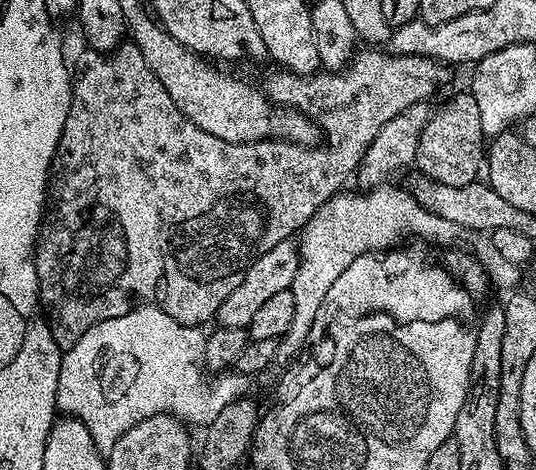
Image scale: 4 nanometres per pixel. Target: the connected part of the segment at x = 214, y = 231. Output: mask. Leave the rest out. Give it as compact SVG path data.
M123 43L117 49L106 52L91 49L89 47L83 48L83 53L78 57L78 69L76 65L76 72L72 77L72 92L70 95L70 110L68 111L68 119L64 119L64 131L60 135L60 143L54 152L54 161L50 164L50 176L48 178L48 196L44 206L44 216L42 224L38 231L38 239L34 246L34 266L36 267L36 279L38 280L38 299L42 306L43 314L46 322L50 325L52 331L52 339L56 339L59 349L65 351L75 345L80 339L80 335L84 335L84 331L88 331L96 323L100 323L104 319L116 319L122 317L128 312L141 304L154 305L160 311L164 311L168 315L172 315L172 319L176 319L176 323L184 323L185 325L197 325L199 327L205 326L205 321L213 322L218 316L218 308L220 303L224 303L224 299L228 299L228 295L232 295L232 291L236 291L236 287L240 287L240 283L244 280L244 275L248 271L248 267L260 255L264 255L268 251L272 251L272 247L276 247L281 241L291 240L302 228L310 222L312 215L324 204L329 201L335 193L343 188L342 185L346 180L355 176L356 170L360 162L364 159L364 155L368 151L368 147L372 143L372 139L376 139L376 135L380 131L380 127L384 127L384 123L388 123L392 119L396 119L396 115L400 115L404 111L408 111L408 107L413 105L420 105L429 102L430 96L437 91L441 85L446 85L450 81L450 73L452 73L451 66L443 65L440 61L434 61L431 57L417 57L417 55L404 55L393 54L389 51L366 51L370 53L359 52L357 56L351 60L350 64L341 71L319 71L312 73L308 77L300 77L296 73L288 73L285 71L274 71L278 73L270 73L266 77L266 86L264 92L275 105L279 107L289 107L292 109L299 109L300 112L306 114L307 117L316 119L319 130L324 134L324 145L326 141L326 149L323 147L311 147L309 145L294 145L291 141L280 141L271 139L269 141L250 141L246 145L237 145L236 143L228 143L224 139L216 139L216 135L208 135L208 131L200 131L200 127L196 127L196 123L192 123L179 111L176 103L172 103L172 98L169 97L168 91L164 91L164 83L160 83L160 79L156 79L156 75L152 75L152 71L144 63L144 55L140 55L140 47L136 47L132 43Z

